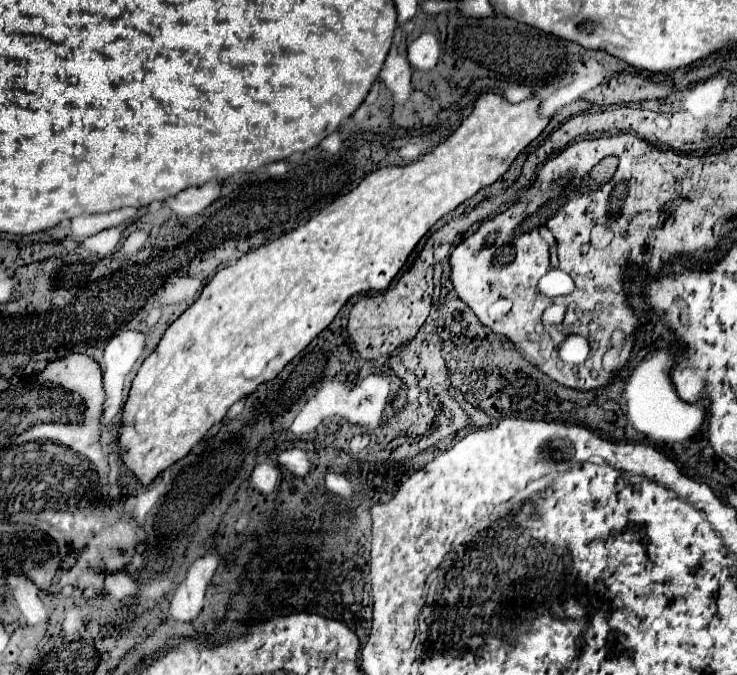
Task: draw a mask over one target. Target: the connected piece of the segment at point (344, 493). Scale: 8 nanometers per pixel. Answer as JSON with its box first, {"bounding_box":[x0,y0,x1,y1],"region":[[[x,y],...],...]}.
{"bounding_box":[326,475,354,497],"region":[[[326,475],[326,489],[340,495],[340,497],[354,497],[354,491],[350,491],[350,481],[344,475]]]}

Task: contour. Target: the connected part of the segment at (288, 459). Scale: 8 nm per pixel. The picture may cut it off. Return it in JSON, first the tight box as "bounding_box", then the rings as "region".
{"bounding_box":[278,449,310,477],"region":[[[286,449],[286,451],[282,451],[278,455],[278,463],[282,467],[286,467],[288,471],[292,471],[294,475],[300,475],[300,477],[308,475],[308,471],[310,471],[310,459],[300,449]]]}

